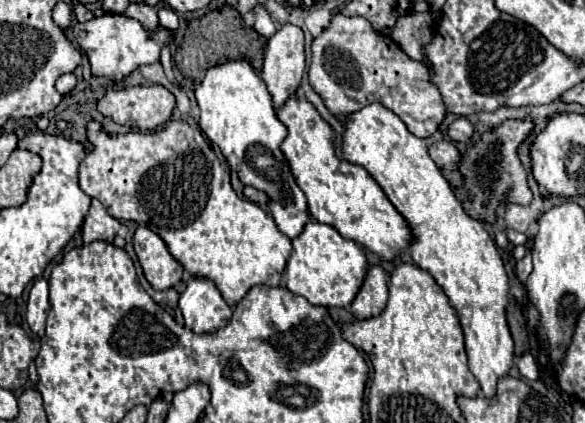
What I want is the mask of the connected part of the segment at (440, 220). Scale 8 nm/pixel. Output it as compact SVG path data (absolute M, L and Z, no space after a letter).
M374 102L346 116L342 154L350 164L362 166L408 220L416 236L410 246L412 260L434 276L456 308L466 338L470 372L480 382L482 394L494 398L498 380L508 376L514 364L514 342L506 322L508 274L494 240L478 220L464 212L448 180L430 158L428 146L441 140L443 134L438 131L430 138L414 136L392 110Z

